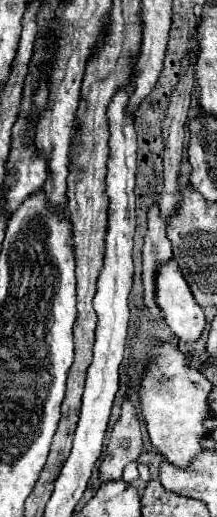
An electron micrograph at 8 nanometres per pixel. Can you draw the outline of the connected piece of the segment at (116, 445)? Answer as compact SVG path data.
M126 397L122 403L122 413L118 423L114 425L108 447L106 447L104 461L100 465L100 479L122 479L122 469L126 463L136 461L142 451L142 433L138 423L138 413L132 401Z

